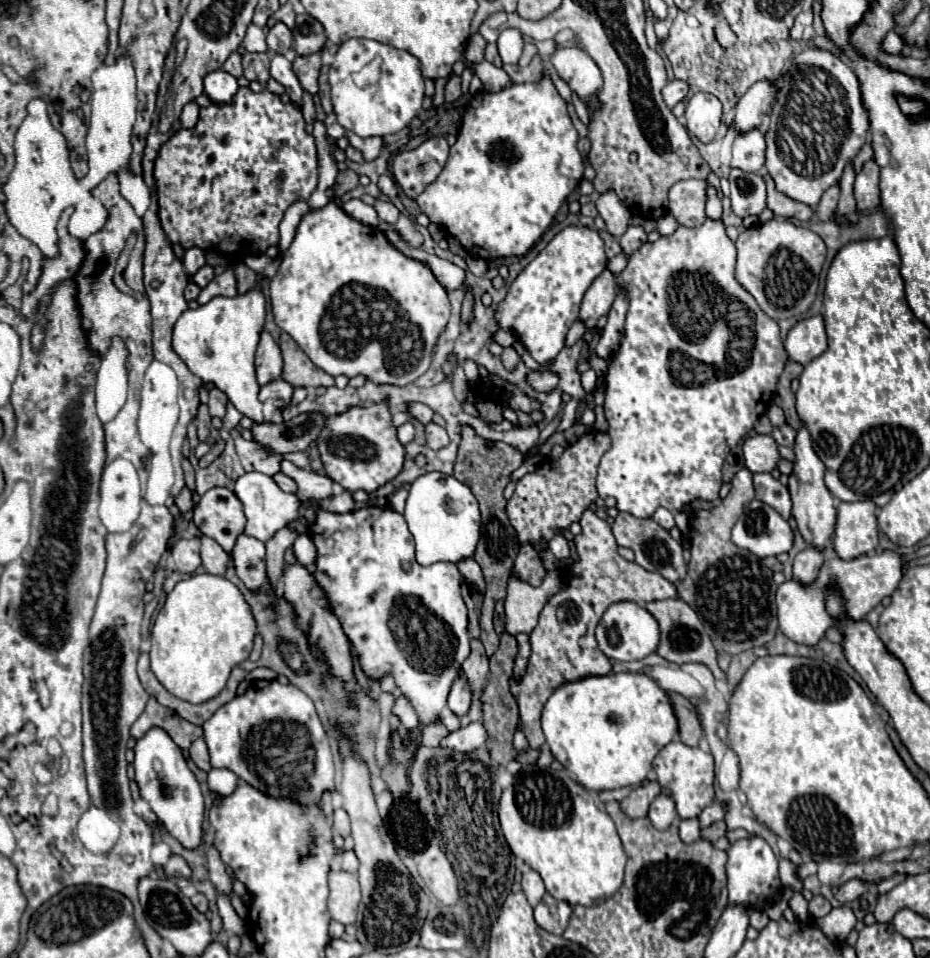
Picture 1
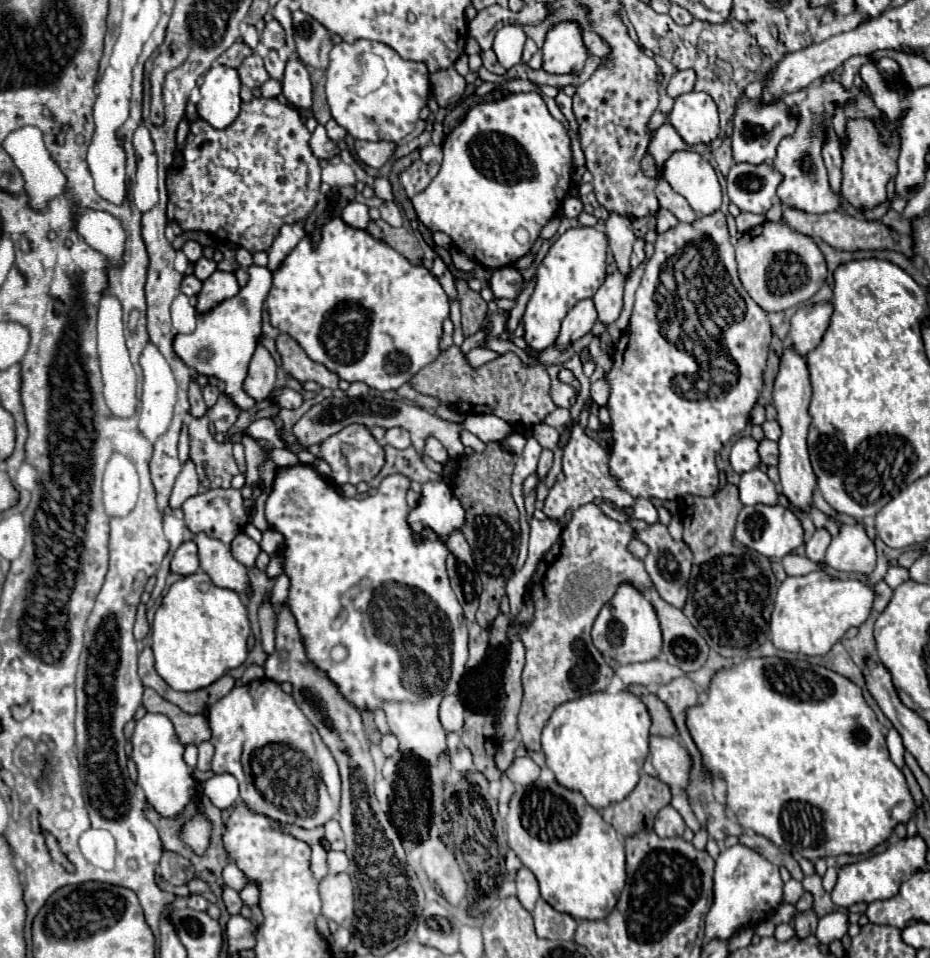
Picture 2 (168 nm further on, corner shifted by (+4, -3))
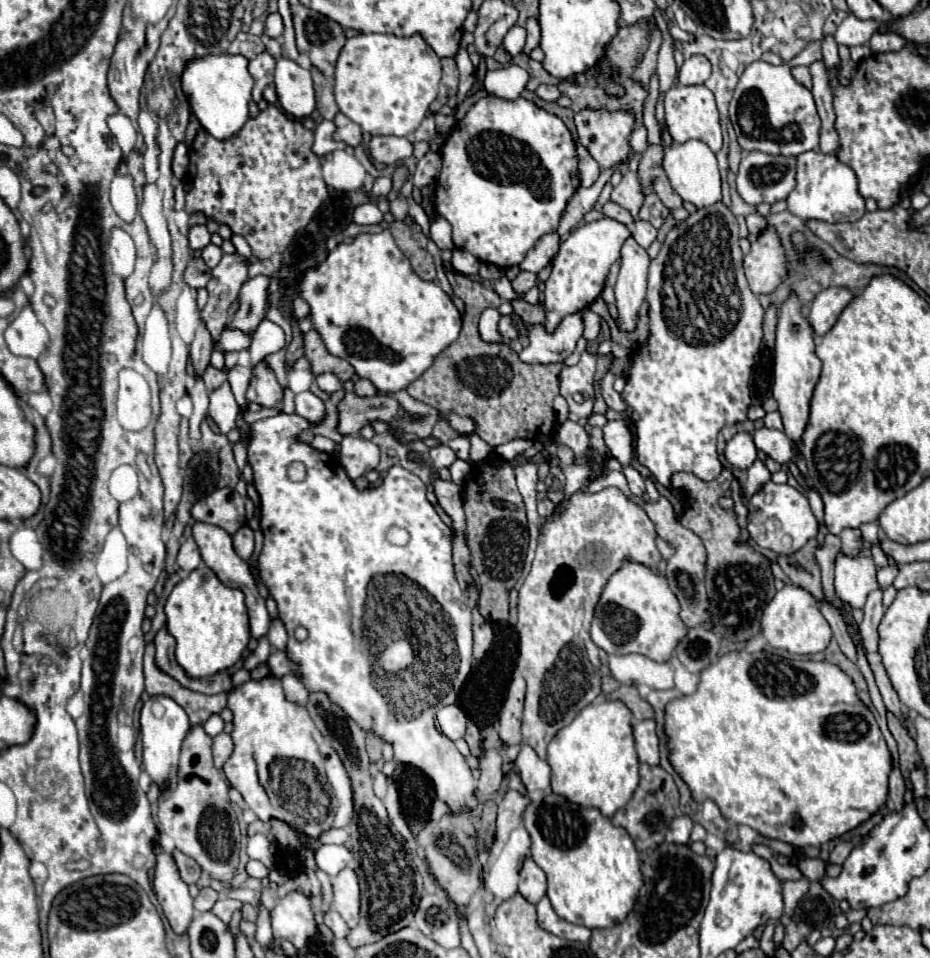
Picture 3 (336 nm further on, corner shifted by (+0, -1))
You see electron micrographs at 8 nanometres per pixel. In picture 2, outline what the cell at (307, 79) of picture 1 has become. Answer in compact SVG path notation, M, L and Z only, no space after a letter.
M289 60L285 66L285 74L281 78L283 96L295 108L311 108L311 80L305 64L299 60Z

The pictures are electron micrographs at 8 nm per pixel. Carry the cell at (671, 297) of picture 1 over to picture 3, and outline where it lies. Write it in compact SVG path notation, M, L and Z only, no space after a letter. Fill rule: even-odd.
M723 202L697 210L667 234L661 252L649 266L647 302L649 336L647 342L631 354L629 380L621 392L627 406L639 414L639 420L633 420L637 460L651 472L655 482L665 488L671 488L671 476L677 472L689 472L699 480L711 482L723 470L715 452L719 430L727 424L747 420L747 408L751 404L749 380L755 356L761 348L765 316L743 274L737 220ZM687 326L697 334L691 340L685 338Z

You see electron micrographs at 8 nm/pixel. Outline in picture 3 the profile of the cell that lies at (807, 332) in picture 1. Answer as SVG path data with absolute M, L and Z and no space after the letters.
M827 288L817 294L807 312L807 320L815 336L823 336L833 328L833 324L837 322L839 314L843 312L843 308L849 304L851 298L853 296L847 288Z

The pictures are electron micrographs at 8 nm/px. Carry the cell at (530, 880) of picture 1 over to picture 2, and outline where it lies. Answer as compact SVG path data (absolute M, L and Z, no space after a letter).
M521 868L517 872L517 898L529 912L535 908L535 902L539 898L539 884L529 868Z

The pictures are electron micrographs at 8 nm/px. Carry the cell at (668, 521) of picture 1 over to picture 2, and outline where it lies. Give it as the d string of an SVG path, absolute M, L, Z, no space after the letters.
M635 498L635 508L633 508L633 518L641 518L649 524L655 524L659 520L657 508L651 504L647 498Z

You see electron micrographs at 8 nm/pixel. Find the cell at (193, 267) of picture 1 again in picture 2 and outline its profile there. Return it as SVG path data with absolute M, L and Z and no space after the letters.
M189 240L183 244L183 252L189 258L189 262L197 262L201 258L201 244L195 240Z

